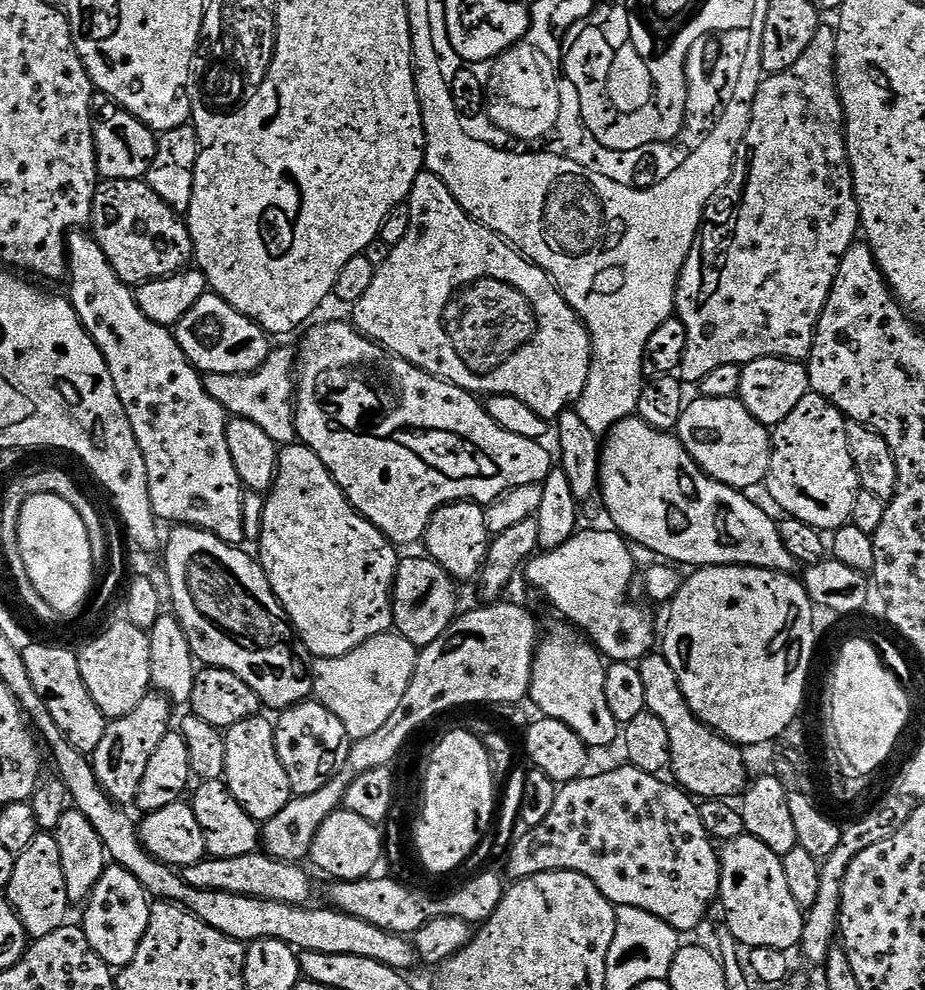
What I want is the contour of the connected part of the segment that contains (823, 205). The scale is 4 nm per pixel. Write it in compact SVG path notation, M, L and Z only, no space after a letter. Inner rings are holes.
M821 26L814 34L810 46L806 46L806 54L802 54L802 58L798 58L798 62L790 66L790 70L774 72L761 79L752 103L748 129L740 140L740 149L736 151L736 161L730 178L704 207L704 219L700 221L696 241L692 244L684 269L680 271L680 280L676 284L675 315L686 328L686 348L678 369L679 379L685 385L696 386L702 378L706 378L706 374L710 374L710 370L718 370L718 366L743 366L763 356L807 361L814 342L818 318L822 318L822 310L834 286L834 278L838 274L842 258L846 250L850 250L850 246L857 243L860 231L860 207L856 201L856 189L852 187L852 166L848 162L844 108L840 104L840 92L836 88L836 30L832 26Z

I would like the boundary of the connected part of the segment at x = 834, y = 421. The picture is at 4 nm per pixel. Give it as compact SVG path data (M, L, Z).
M809 391L806 398L802 398L802 402L798 402L798 406L794 406L794 410L790 410L790 414L786 414L786 418L771 433L772 437L772 457L770 458L770 466L768 467L768 479L766 481L766 489L768 488L768 496L784 511L785 517L801 520L806 522L806 526L814 526L819 528L825 534L831 534L836 529L841 528L843 524L849 523L854 510L854 501L858 498L858 494L862 491L858 482L858 470L854 470L854 458L850 458L850 442L846 438L846 430L849 421L841 412L835 408L826 398L822 398L817 392Z

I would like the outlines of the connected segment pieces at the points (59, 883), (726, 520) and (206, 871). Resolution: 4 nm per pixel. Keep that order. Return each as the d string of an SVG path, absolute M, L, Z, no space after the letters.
M38 834L34 842L17 855L14 878L10 878L6 895L18 914L25 934L32 940L41 940L46 934L64 927L69 919L70 905L66 878L62 878L62 854L58 854L55 835Z
M635 414L618 422L603 437L598 492L601 497L604 495L604 508L612 519L611 527L633 545L649 548L661 561L692 564L693 569L709 568L712 564L745 564L789 574L797 571L796 560L790 558L790 550L782 546L779 523L775 519L772 521L748 497L751 495L710 478L696 465L694 458L690 458L679 436L659 432Z
M257 850L242 854L242 858L218 858L199 860L194 866L183 869L182 875L192 888L198 890L222 890L250 898L264 898L270 902L307 905L312 896L312 880L291 860L275 860L273 856Z

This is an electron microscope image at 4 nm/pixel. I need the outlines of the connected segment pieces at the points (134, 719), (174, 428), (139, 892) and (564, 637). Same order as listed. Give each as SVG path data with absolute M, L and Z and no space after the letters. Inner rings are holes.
M149 690L122 718L109 723L106 734L102 734L102 742L98 742L98 750L90 753L92 769L98 782L106 790L110 799L121 806L135 805L138 786L142 784L142 774L146 772L146 765L150 762L150 754L158 750L158 742L166 738L170 731L168 724L172 720L174 705L167 696L155 690Z
M84 230L69 232L68 276L72 280L70 299L74 310L98 346L110 370L110 378L114 378L114 390L118 390L122 410L126 410L126 418L130 418L142 458L146 458L153 516L161 521L173 520L171 523L176 526L213 532L227 544L243 545L246 492L238 478L238 470L234 470L230 446L226 446L226 426L230 417L222 406L218 406L218 402L214 402L214 398L210 398L210 394L206 394L204 376L188 361L175 335L158 322L150 322L150 318L142 314L135 291L124 284L118 274L114 274L114 266L110 266L95 235Z
M115 866L105 867L98 886L88 895L83 905L84 921L82 927L90 946L113 970L125 968L138 954L138 942L142 942L142 934L146 934L146 926L150 922L152 904L147 892L130 874L130 870Z
M564 628L539 641L532 663L528 696L536 703L541 717L570 726L570 730L574 730L589 749L604 748L615 740L617 743L618 725L614 714L610 714L610 705L606 703L608 669L605 657L587 639L571 636L567 632L569 629Z

